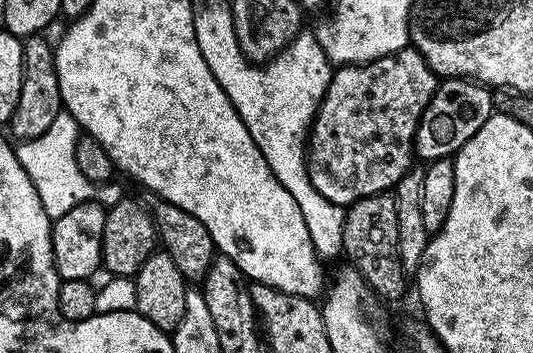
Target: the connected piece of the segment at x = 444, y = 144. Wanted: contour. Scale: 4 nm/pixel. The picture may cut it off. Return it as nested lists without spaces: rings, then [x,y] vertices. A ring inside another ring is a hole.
[[[444,78],[437,85],[436,95],[433,96],[416,129],[416,137],[414,139],[415,157],[417,159],[424,158],[420,160],[452,158],[472,139],[474,132],[478,132],[478,128],[482,128],[482,124],[486,124],[486,120],[490,120],[490,116],[493,113],[494,94],[484,83],[473,82],[470,78]]]

